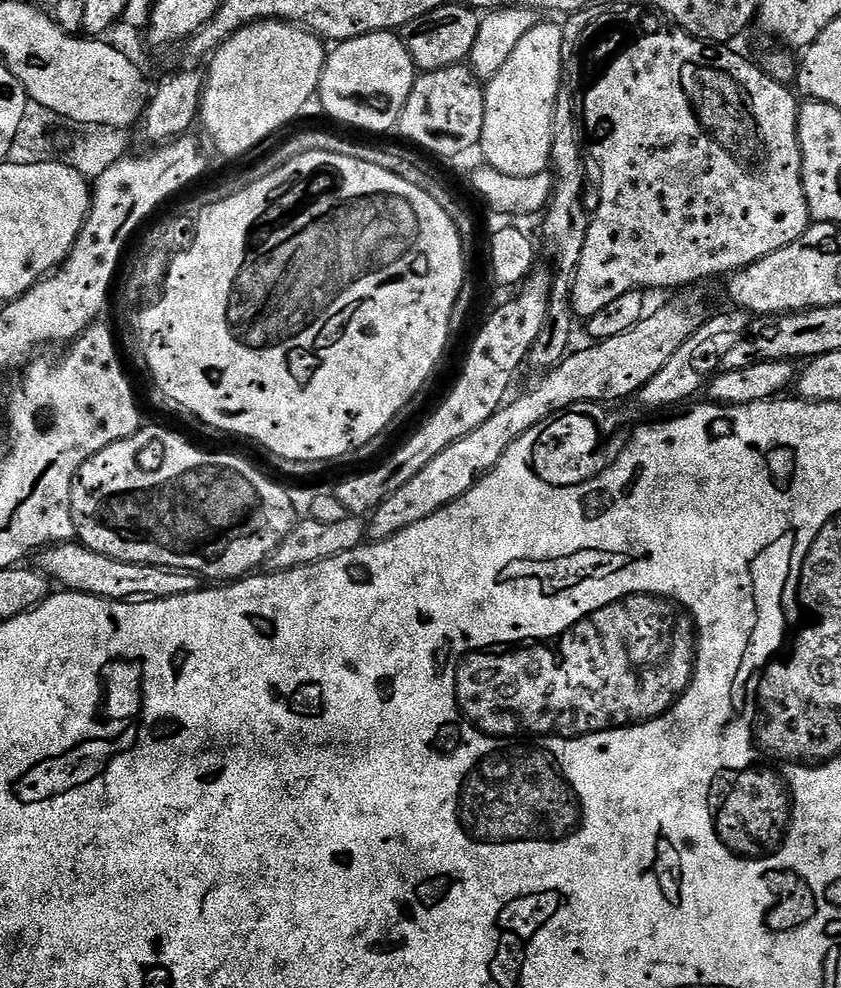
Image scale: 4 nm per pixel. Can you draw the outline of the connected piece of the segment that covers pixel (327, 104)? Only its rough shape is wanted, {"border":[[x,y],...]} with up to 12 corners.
{"border":[[395,31],[337,43],[325,114],[393,131],[418,75]]}

